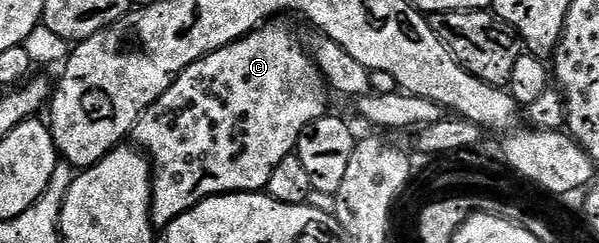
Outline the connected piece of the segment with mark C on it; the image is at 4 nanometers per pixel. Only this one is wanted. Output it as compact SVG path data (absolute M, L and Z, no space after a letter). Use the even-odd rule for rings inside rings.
M270 19L243 39L191 63L191 67L184 69L175 79L175 83L171 83L171 87L167 87L167 91L163 91L163 95L159 95L159 99L155 99L151 107L147 107L147 111L138 119L137 126L131 134L132 140L138 141L134 142L144 150L151 162L154 226L170 225L179 215L183 215L208 197L220 197L222 193L255 193L264 190L271 179L271 171L275 171L275 167L279 167L283 159L294 156L299 135L303 135L303 127L307 127L315 119L326 116L325 93L327 94L327 86L321 70L317 68L317 62L313 60L307 45L301 42L300 35L285 22L285 19Z

